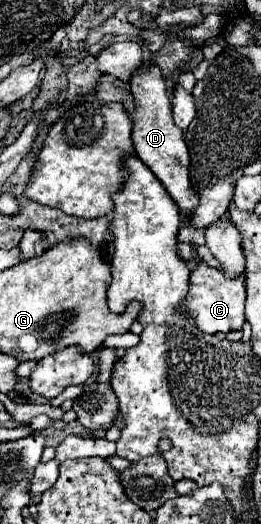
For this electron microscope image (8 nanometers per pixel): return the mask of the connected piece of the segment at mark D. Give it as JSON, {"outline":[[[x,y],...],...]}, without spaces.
{"outline":[[[141,66],[135,76],[131,76],[131,94],[135,98],[135,112],[133,112],[133,146],[139,158],[151,168],[151,172],[161,180],[165,190],[173,196],[183,218],[189,218],[191,212],[199,204],[199,196],[191,186],[189,180],[189,148],[183,140],[183,132],[175,128],[171,116],[171,102],[167,94],[165,80],[159,68],[145,68]]]}

